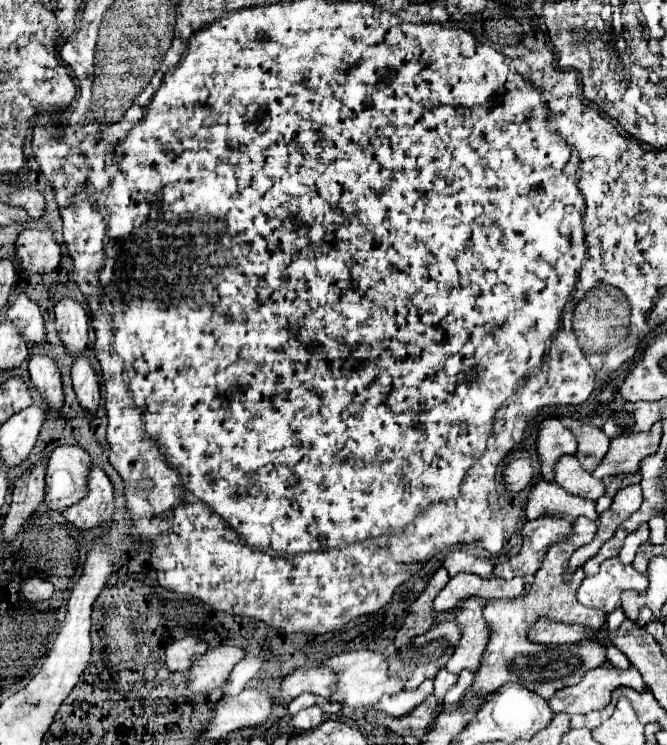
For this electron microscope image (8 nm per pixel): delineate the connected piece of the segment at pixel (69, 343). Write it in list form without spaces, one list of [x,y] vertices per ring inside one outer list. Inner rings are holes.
[[[61,297],[59,301],[55,301],[55,325],[61,341],[73,357],[75,353],[81,353],[85,349],[89,317],[79,301],[71,297]]]

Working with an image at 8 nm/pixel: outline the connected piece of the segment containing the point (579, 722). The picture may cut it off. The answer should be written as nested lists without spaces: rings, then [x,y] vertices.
[[[613,693],[611,703],[605,709],[591,711],[591,713],[585,713],[585,715],[571,715],[571,729],[577,729],[577,727],[595,729],[595,727],[599,727],[607,719],[607,715],[613,713],[613,707],[615,707],[615,693]]]

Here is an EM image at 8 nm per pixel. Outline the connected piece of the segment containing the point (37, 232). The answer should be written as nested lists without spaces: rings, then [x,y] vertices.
[[[25,229],[15,245],[21,267],[33,273],[53,271],[61,261],[61,245],[49,229]]]

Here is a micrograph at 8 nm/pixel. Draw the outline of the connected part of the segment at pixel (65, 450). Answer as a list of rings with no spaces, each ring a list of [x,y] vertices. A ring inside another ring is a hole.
[[[59,445],[53,449],[45,475],[45,503],[63,511],[85,497],[87,469],[91,457],[77,445]]]

